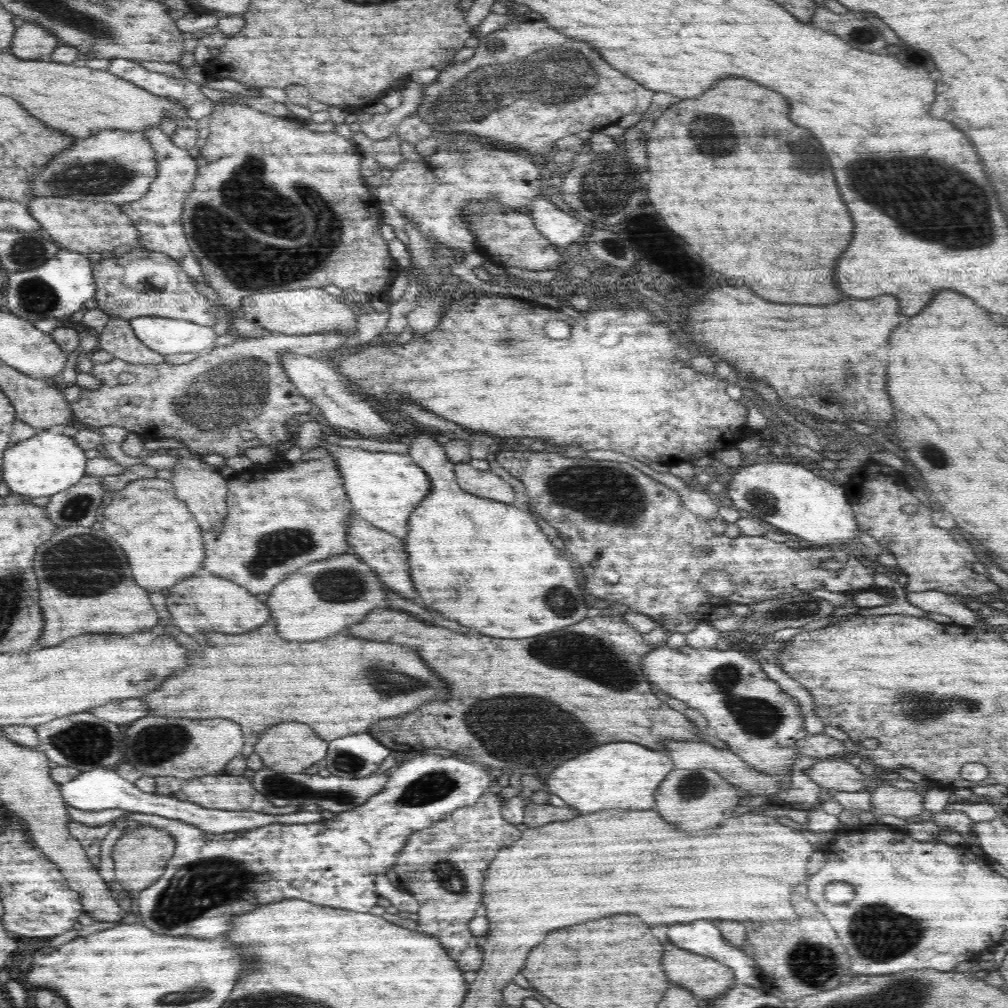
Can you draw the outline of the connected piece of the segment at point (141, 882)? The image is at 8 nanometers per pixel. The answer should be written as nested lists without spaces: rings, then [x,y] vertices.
[[[146,825],[127,826],[111,853],[114,860],[115,880],[124,891],[137,896],[156,880],[162,878],[162,872],[175,851],[174,842],[175,840],[167,832],[159,828]]]

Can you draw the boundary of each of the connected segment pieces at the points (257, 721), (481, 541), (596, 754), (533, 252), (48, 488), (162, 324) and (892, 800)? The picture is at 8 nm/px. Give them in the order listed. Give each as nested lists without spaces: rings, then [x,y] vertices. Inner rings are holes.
[[[274,618],[266,626],[240,634],[208,634],[212,648],[202,654],[194,654],[190,668],[160,686],[158,692],[144,696],[142,700],[150,706],[154,716],[172,718],[230,718],[240,724],[246,736],[262,735],[270,726],[280,722],[296,720],[308,724],[325,741],[336,740],[348,734],[368,732],[370,726],[384,718],[398,718],[416,712],[426,702],[446,700],[448,686],[434,674],[420,656],[404,646],[370,642],[350,636],[334,636],[316,642],[288,642],[278,636]]]
[[[420,426],[409,427],[408,453],[432,481],[430,494],[410,514],[408,536],[404,540],[410,575],[422,598],[419,602],[450,620],[496,638],[540,636],[588,619],[588,604],[576,583],[574,560],[569,558],[566,549],[556,548],[524,508],[464,492],[453,471],[455,464],[448,459],[435,435],[420,431]]]
[[[614,742],[604,744],[600,748],[594,748],[586,754],[580,754],[568,762],[560,764],[550,775],[543,778],[544,788],[550,794],[556,794],[566,802],[567,806],[576,808],[578,812],[598,812],[606,808],[622,808],[622,810],[651,810],[654,809],[654,796],[656,790],[663,784],[669,772],[675,770],[674,762],[668,755],[655,749],[645,748],[640,744],[628,744],[628,742]]]
[[[468,202],[464,206],[462,217],[468,223],[468,229],[472,228],[476,238],[478,238],[478,250],[486,254],[488,258],[502,256],[502,266],[518,266],[518,268],[528,268],[532,271],[547,271],[560,269],[562,266],[562,256],[556,250],[556,245],[552,244],[540,231],[536,230],[534,220],[526,214],[512,212],[513,209],[507,206],[500,206],[496,202],[492,204],[478,204],[478,202]]]
[[[43,429],[32,438],[12,444],[3,452],[2,480],[9,492],[30,498],[52,496],[79,483],[86,470],[86,454],[74,437]]]
[[[139,316],[130,321],[136,337],[161,355],[180,352],[201,353],[214,348],[217,335],[214,328],[187,320],[162,316]]]
[[[885,784],[870,790],[872,807],[880,816],[896,816],[906,819],[920,815],[924,810],[923,792],[917,790],[900,790]]]

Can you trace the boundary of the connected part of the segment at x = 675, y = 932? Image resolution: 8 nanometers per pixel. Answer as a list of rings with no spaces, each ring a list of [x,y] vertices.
[[[695,920],[694,922],[684,924],[672,924],[672,926],[668,926],[666,936],[668,936],[668,942],[672,942],[672,944],[678,948],[713,958],[720,964],[730,967],[734,971],[733,982],[735,982],[735,984],[746,984],[750,987],[766,988],[760,977],[761,968],[757,965],[757,962],[742,949],[736,948],[727,940],[724,940],[721,930],[719,927],[714,926],[712,921]]]

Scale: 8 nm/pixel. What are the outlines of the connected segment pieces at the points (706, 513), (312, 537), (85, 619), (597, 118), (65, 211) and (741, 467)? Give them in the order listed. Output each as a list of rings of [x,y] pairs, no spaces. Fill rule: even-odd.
[[[634,458],[634,462],[628,462],[628,464],[632,464],[632,466],[640,468],[644,474],[648,474],[648,476],[652,476],[654,480],[660,481],[668,488],[678,491],[684,506],[690,512],[701,516],[707,521],[721,520],[721,516],[718,513],[719,504],[715,502],[709,493],[694,489],[689,485],[688,481],[682,480],[669,472],[654,472],[654,470],[652,470],[652,468],[648,468],[644,462],[638,462],[636,458]]]
[[[332,457],[306,461],[301,458],[273,472],[257,469],[235,471],[226,479],[226,487],[228,512],[222,532],[200,532],[207,553],[202,569],[231,580],[256,595],[272,592],[276,584],[307,564],[352,552],[347,530],[348,520],[355,512],[344,491],[344,479]]]
[[[72,525],[64,528],[59,528],[60,532],[56,536],[52,536],[50,540],[46,540],[44,544],[41,544],[36,552],[36,558],[34,558],[34,572],[38,576],[38,582],[40,582],[40,606],[42,606],[42,612],[44,612],[44,630],[42,630],[42,636],[40,640],[36,642],[36,648],[40,647],[53,647],[57,644],[63,643],[64,640],[78,636],[80,634],[122,634],[122,636],[130,636],[134,632],[144,632],[144,630],[150,630],[158,620],[158,612],[154,610],[154,606],[150,603],[148,598],[148,591],[138,588],[136,579],[132,575],[132,569],[128,559],[121,546],[114,540],[109,534],[103,531],[103,529],[95,530],[92,527],[85,527],[84,525]]]
[[[523,18],[511,20],[500,30],[480,38],[473,57],[444,70],[436,83],[422,85],[422,91],[422,106],[416,113],[430,124],[433,131],[470,132],[530,152],[550,152],[554,142],[564,136],[582,130],[602,130],[616,124],[622,116],[646,112],[655,93],[613,68],[590,44],[568,38],[545,20]]]
[[[34,197],[27,206],[40,228],[50,234],[61,249],[80,254],[99,252],[109,255],[118,246],[130,246],[131,250],[143,250],[138,229],[119,205],[87,201],[68,197]]]
[[[722,450],[716,454],[721,462],[737,468],[734,480],[730,484],[728,494],[729,504],[737,510],[746,510],[747,514],[766,521],[778,532],[790,532],[804,540],[810,540],[810,544],[828,546],[828,544],[846,544],[850,540],[859,538],[860,529],[852,510],[852,503],[846,498],[847,493],[841,485],[818,477],[812,471],[806,469],[799,463],[784,463],[776,458],[761,456],[758,460],[740,460],[740,450]]]

